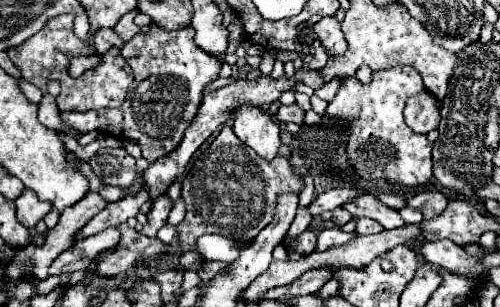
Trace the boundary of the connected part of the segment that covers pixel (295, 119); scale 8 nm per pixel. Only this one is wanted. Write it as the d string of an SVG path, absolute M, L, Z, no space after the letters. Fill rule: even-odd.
M280 105L280 109L276 111L276 119L282 121L282 123L298 123L298 125L302 125L304 111L298 105Z

